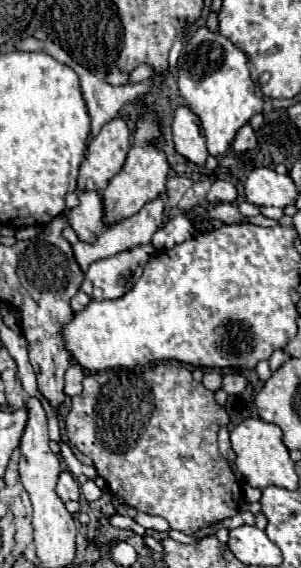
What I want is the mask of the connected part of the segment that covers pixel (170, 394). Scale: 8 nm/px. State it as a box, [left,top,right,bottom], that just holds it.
[67,363,241,533]

